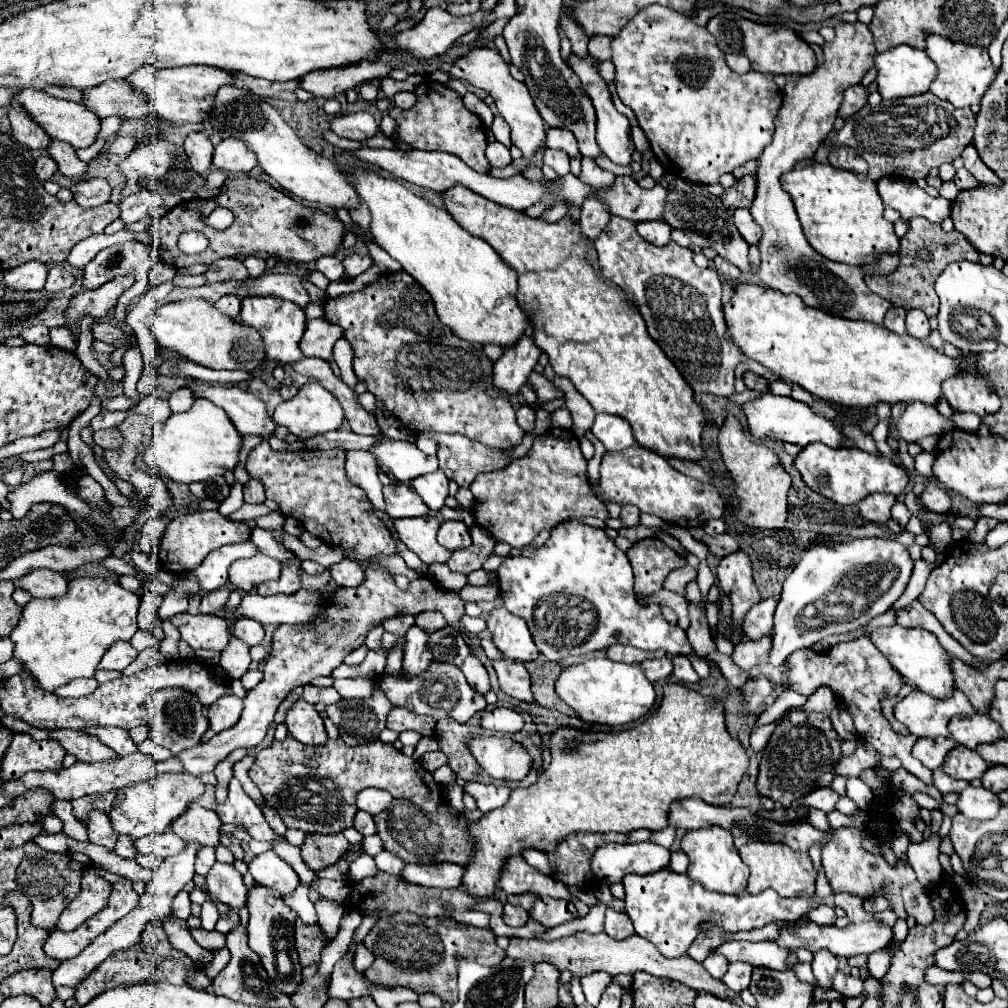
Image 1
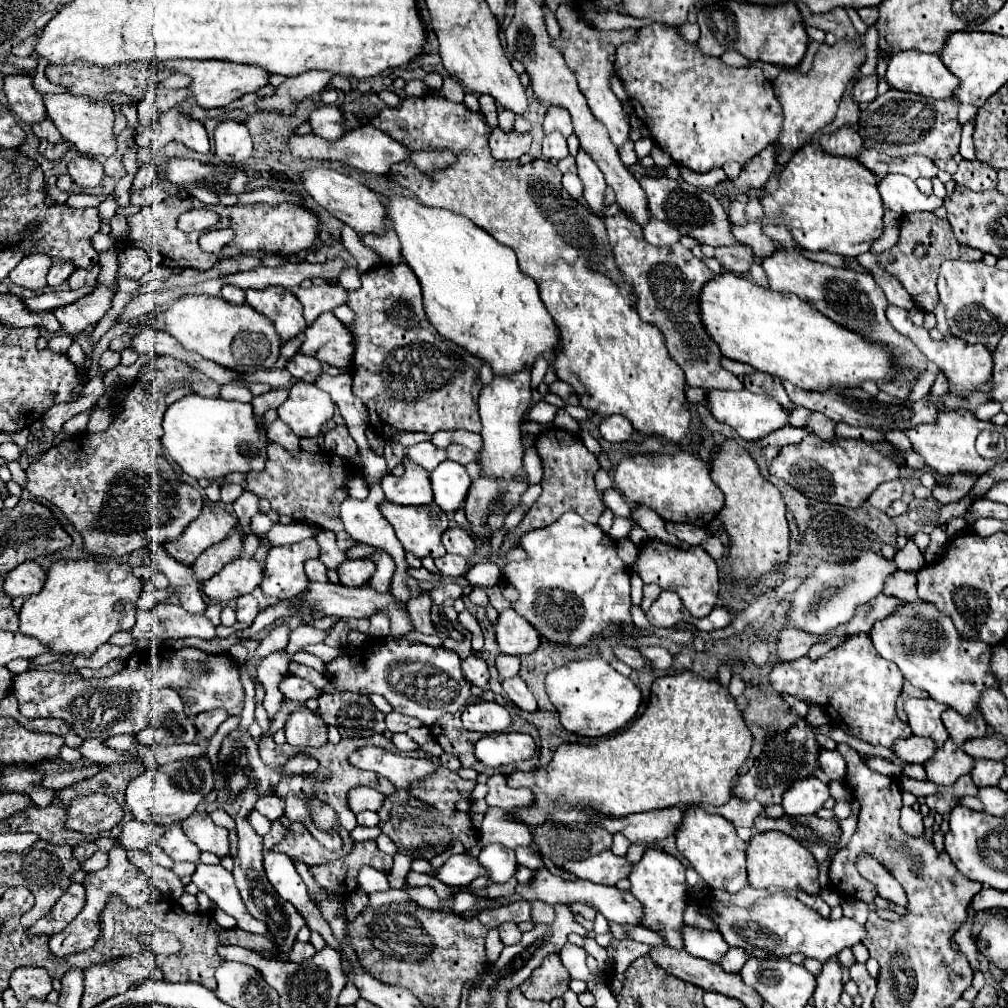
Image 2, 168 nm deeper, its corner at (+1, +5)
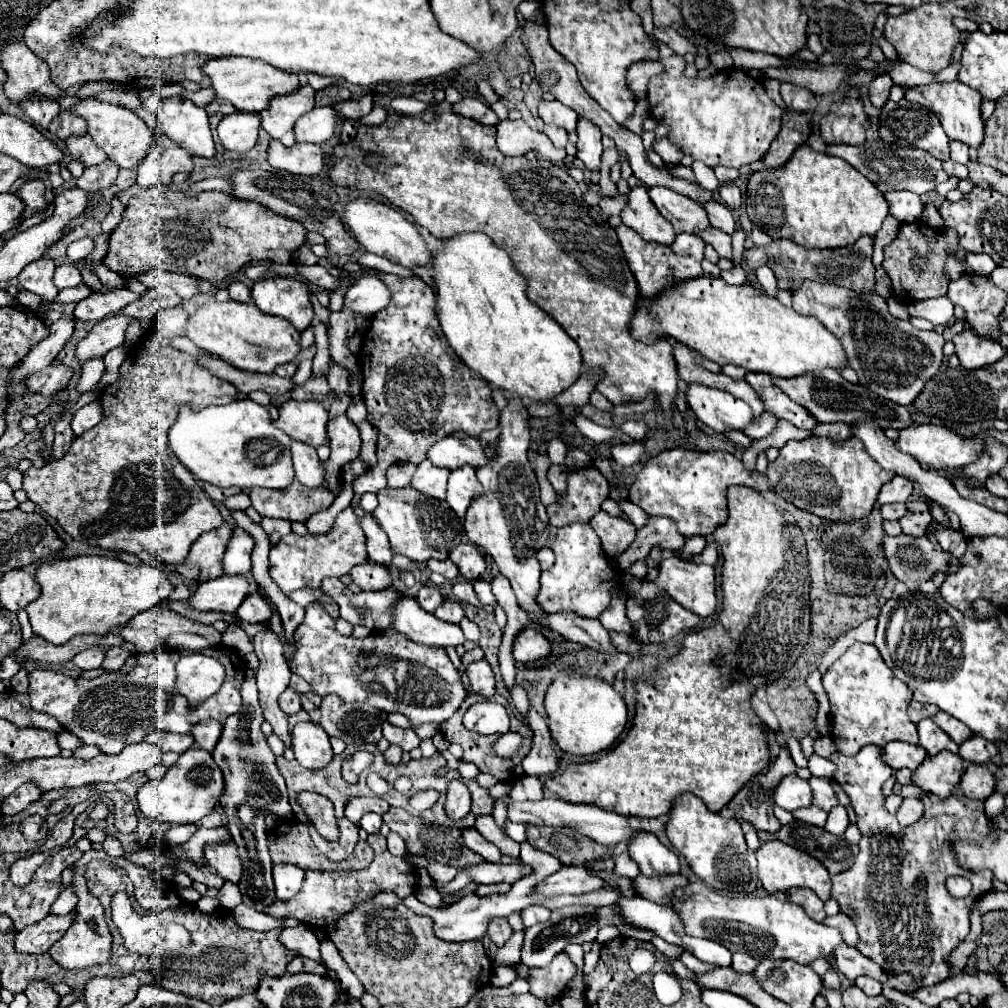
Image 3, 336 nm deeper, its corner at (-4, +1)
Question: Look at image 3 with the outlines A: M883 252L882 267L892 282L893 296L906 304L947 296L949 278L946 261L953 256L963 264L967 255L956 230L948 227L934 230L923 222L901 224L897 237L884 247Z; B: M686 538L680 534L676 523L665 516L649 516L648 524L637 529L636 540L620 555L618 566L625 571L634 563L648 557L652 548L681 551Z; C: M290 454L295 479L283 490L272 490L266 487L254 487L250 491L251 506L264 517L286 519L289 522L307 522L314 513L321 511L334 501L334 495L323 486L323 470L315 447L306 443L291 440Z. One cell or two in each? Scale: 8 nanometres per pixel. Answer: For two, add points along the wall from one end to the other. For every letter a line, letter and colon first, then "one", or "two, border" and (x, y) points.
A: one
B: one
C: two, border (295, 479), (308, 487), (322, 486)

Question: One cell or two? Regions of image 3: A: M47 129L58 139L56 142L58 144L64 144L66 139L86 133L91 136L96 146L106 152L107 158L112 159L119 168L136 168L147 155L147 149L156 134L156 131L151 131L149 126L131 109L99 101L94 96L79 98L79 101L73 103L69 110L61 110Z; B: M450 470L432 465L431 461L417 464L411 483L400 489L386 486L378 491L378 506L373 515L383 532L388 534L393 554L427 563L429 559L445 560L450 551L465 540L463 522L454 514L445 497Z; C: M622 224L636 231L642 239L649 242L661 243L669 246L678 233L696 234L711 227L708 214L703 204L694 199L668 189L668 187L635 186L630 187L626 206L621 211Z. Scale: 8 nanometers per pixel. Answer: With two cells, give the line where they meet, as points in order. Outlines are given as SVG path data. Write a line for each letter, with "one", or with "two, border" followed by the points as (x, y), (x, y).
A: two, border (69, 111), (83, 120), (86, 125), (85, 132)
B: two, border (409, 486), (424, 494), (444, 500)
C: two, border (647, 188), (649, 199), (670, 223), (676, 234)

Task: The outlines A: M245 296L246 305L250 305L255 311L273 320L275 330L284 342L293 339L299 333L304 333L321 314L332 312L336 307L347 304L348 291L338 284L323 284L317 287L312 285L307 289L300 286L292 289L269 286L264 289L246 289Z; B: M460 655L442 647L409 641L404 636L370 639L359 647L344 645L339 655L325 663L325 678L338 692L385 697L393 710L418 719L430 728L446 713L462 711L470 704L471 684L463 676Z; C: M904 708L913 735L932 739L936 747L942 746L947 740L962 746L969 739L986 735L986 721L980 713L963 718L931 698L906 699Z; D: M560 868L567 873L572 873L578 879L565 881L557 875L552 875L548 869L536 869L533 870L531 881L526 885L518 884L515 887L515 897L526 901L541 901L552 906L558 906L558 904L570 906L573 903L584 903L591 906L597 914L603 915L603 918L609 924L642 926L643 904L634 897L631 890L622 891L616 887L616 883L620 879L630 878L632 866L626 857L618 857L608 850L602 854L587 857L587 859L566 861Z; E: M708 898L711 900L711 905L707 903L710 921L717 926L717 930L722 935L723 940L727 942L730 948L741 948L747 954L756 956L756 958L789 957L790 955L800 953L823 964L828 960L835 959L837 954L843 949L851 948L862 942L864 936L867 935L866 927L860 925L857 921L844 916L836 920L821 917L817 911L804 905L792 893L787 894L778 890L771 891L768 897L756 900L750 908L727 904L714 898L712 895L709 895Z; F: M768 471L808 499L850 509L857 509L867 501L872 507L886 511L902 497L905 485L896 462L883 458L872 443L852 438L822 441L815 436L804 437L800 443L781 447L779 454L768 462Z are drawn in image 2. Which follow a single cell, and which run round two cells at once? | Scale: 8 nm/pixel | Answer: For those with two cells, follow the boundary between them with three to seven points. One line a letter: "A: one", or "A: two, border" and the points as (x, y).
A: two, border (291, 289), (302, 305), (303, 318), (308, 325)
B: one
C: two, border (946, 708), (940, 715), (940, 721), (947, 731), (949, 739)
D: two, border (578, 878), (597, 883), (615, 886)
E: one
F: two, border (901, 477), (882, 482), (867, 497), (867, 500)

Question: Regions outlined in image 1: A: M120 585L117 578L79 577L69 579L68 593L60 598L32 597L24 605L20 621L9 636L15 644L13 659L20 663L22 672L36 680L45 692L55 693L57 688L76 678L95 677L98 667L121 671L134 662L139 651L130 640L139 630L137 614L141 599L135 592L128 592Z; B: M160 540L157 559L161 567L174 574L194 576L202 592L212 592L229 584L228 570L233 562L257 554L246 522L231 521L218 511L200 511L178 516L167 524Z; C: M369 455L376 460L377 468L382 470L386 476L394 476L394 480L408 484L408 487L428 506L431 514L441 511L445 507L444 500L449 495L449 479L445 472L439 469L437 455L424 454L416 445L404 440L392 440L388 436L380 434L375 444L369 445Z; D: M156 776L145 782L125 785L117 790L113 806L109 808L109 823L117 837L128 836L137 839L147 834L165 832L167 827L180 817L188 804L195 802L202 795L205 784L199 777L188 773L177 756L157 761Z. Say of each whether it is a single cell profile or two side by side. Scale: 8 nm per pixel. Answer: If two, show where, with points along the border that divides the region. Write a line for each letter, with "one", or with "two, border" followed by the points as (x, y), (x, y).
A: two, border (129, 640), (117, 639), (114, 641), (101, 656), (98, 662), (99, 666)
B: two, border (249, 540), (221, 545), (186, 574)
C: two, border (438, 469), (422, 473), (404, 482)
D: two, border (185, 771), (171, 772), (157, 773)

